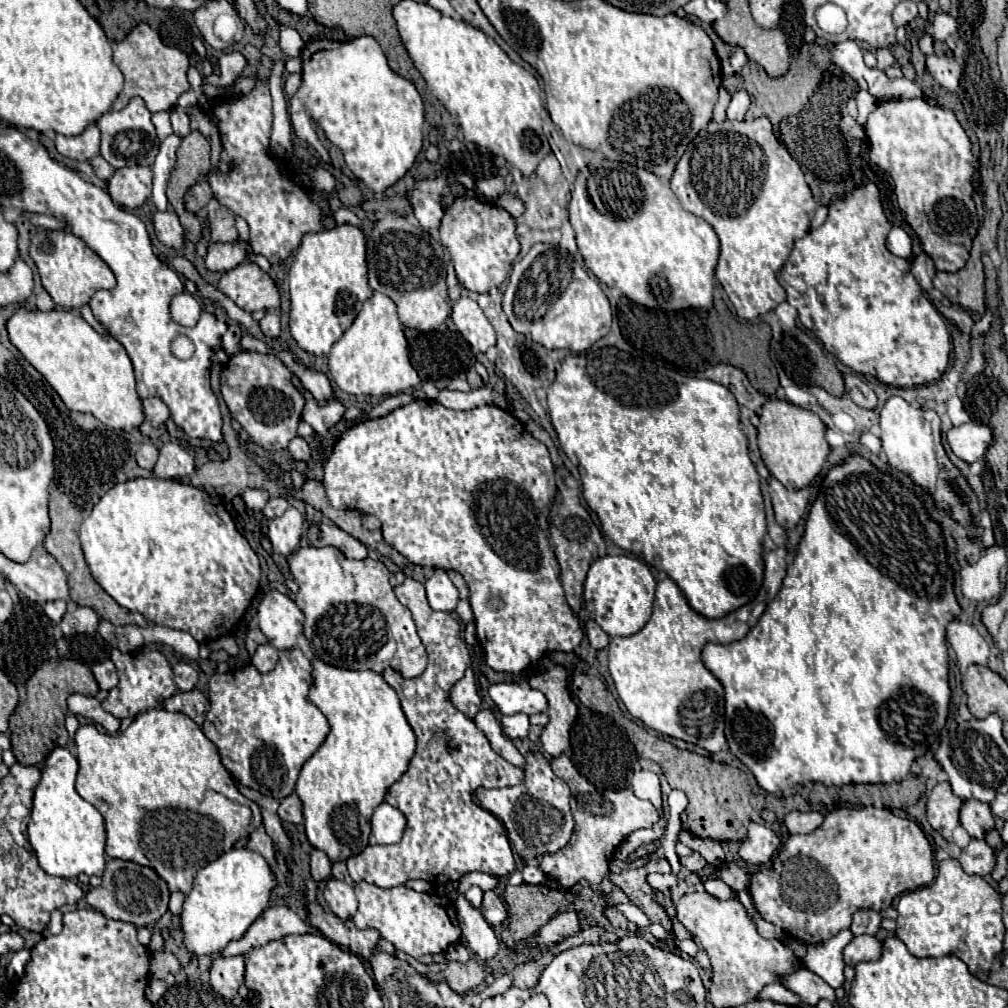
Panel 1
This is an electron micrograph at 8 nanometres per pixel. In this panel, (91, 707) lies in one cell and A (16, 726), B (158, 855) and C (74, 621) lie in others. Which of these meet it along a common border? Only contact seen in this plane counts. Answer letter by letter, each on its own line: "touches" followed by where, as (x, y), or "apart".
A: touches (76, 693)
B: touches (100, 727)
C: apart

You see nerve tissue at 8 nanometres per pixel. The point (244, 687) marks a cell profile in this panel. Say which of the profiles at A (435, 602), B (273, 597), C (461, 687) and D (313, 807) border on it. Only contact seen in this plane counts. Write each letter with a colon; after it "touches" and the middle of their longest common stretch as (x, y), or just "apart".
A: apart
B: touches (287, 649)
C: apart
D: touches (322, 715)

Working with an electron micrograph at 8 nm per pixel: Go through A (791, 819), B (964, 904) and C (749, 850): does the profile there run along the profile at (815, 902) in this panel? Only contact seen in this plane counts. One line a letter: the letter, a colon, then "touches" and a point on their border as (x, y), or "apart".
A: touches (807, 833)
B: touches (923, 885)
C: touches (775, 854)

